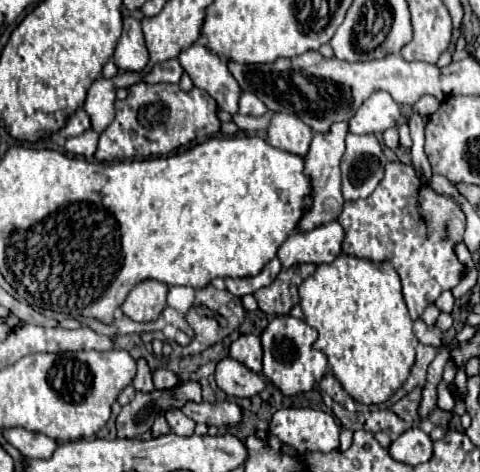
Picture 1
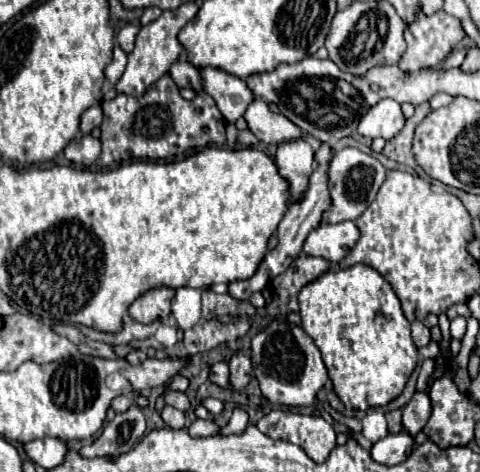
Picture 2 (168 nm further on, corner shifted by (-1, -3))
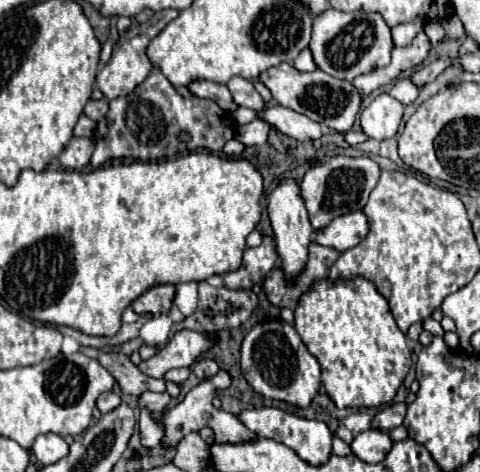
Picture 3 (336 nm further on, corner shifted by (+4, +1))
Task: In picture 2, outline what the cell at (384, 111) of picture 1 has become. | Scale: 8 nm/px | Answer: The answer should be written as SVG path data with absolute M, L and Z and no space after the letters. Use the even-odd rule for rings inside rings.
M382 99L360 119L358 133L364 137L392 139L404 127L404 115L394 99Z

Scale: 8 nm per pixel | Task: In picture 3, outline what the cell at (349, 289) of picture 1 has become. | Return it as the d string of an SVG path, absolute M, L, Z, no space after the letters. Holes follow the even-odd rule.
M363 277L355 279L323 279L315 283L301 299L295 309L295 329L301 335L309 353L321 365L321 383L329 399L339 407L379 407L393 401L401 387L409 367L411 351L405 343L405 335L399 331L387 301L379 295L375 285Z

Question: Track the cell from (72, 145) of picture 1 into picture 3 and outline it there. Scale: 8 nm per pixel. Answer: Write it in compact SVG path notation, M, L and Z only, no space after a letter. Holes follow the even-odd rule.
M73 137L71 143L65 147L65 151L59 155L59 163L65 169L83 169L83 167L89 165L93 147L95 147L93 139Z

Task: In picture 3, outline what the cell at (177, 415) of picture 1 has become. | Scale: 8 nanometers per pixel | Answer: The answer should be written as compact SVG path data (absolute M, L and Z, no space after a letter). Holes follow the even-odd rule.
M145 391L139 395L139 407L145 407L149 413L163 413L167 409L167 405L171 403L171 395L169 393L153 393L153 391Z

